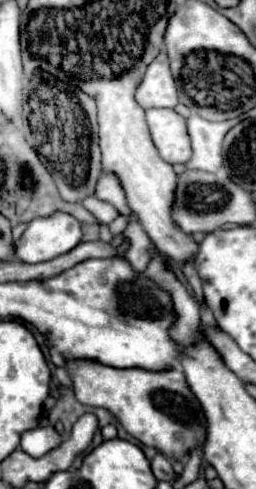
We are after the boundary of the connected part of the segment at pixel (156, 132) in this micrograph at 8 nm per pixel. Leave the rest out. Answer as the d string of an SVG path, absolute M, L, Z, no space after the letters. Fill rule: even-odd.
M149 109L147 125L159 155L167 163L187 163L191 159L191 141L187 121L173 109Z

